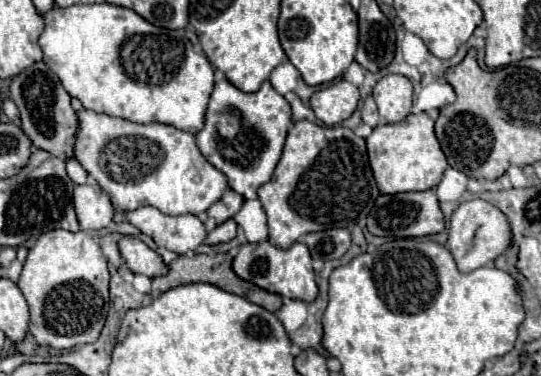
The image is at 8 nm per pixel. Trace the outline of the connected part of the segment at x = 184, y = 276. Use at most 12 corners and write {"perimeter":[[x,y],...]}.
{"perimeter":[[231,254],[179,256],[165,276],[153,278],[151,298],[209,282],[239,294],[269,312],[283,306],[233,272]]}

